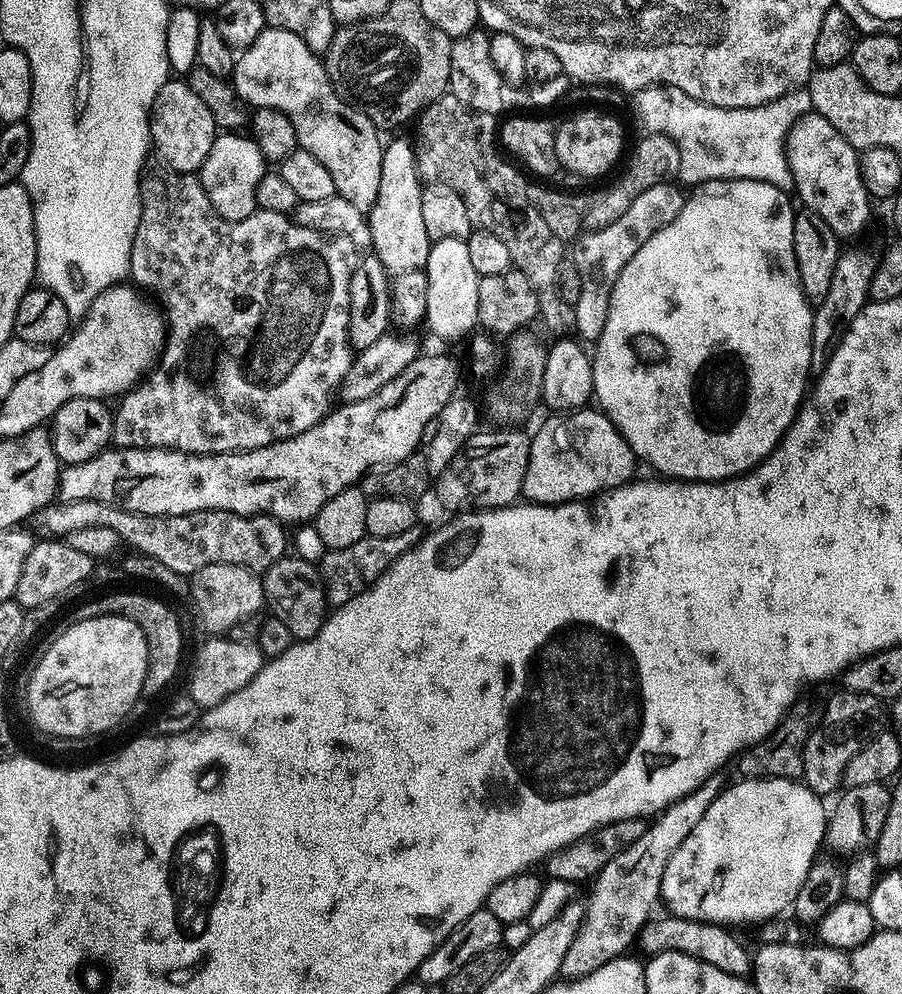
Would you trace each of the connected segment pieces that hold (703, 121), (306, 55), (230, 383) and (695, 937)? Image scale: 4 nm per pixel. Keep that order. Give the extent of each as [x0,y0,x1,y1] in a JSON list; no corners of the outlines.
[[634,86,813,190],[230,26,384,214],[111,210,358,456],[638,914,754,978]]

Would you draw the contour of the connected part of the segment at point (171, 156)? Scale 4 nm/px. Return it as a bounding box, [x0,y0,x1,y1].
[148,82,218,174]

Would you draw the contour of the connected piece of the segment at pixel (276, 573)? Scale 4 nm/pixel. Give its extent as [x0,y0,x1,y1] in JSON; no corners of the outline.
[262,554,330,641]

